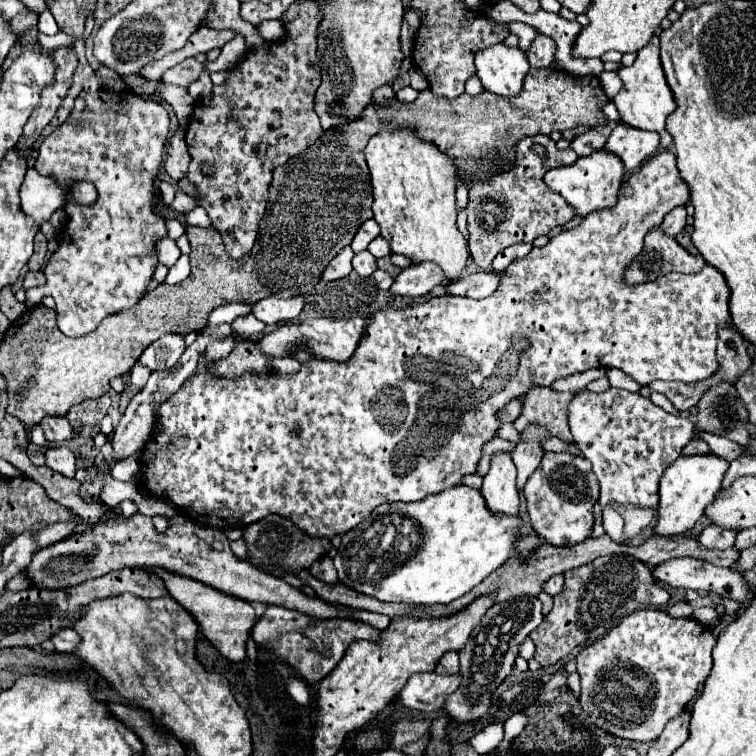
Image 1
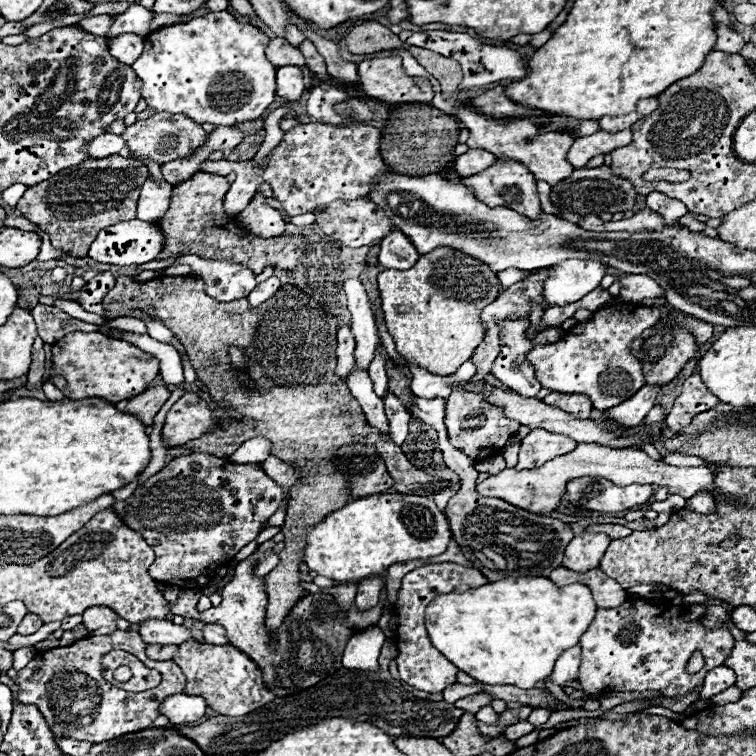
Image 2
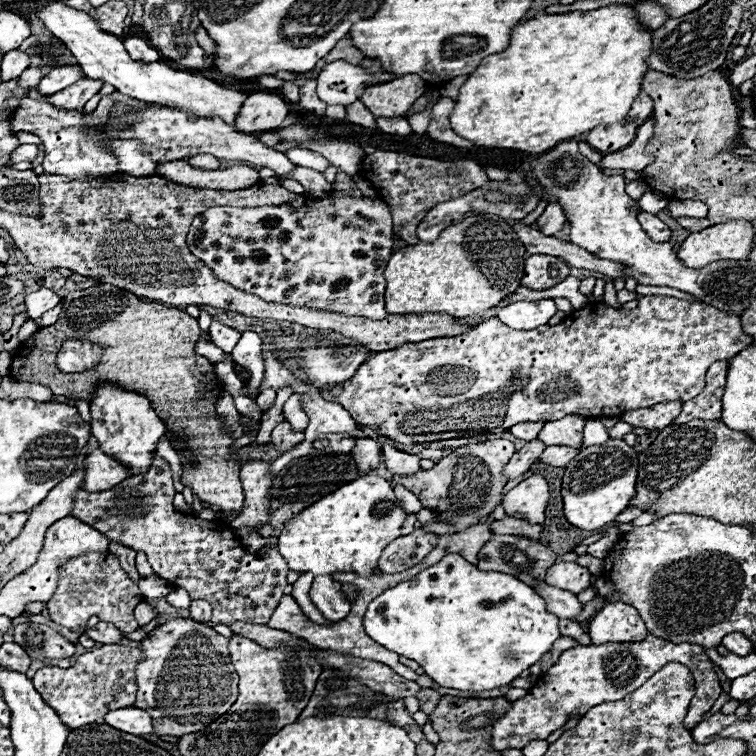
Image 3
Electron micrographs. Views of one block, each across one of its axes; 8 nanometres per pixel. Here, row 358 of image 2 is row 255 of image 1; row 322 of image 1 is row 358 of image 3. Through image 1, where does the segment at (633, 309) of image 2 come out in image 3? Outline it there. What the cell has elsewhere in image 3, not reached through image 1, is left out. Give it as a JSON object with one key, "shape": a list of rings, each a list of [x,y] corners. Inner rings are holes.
{"shape":[[[644,296],[638,300],[638,306],[634,310],[616,310],[612,306],[606,306],[604,302],[590,302],[584,308],[570,312],[566,316],[566,320],[562,320],[562,324],[558,324],[558,326],[546,324],[542,328],[522,330],[522,332],[506,328],[506,324],[502,324],[498,318],[490,318],[462,336],[444,336],[444,338],[424,340],[422,344],[402,344],[390,352],[376,352],[368,360],[364,360],[364,364],[356,370],[356,374],[350,380],[338,384],[342,388],[342,392],[338,396],[330,394],[334,384],[322,386],[322,388],[318,388],[318,392],[326,400],[338,402],[342,408],[346,408],[350,412],[350,416],[356,420],[356,424],[378,430],[380,436],[392,438],[394,442],[400,442],[400,444],[424,444],[424,442],[466,438],[466,436],[476,436],[476,434],[502,434],[520,422],[536,422],[536,420],[550,422],[550,420],[560,420],[562,416],[568,416],[568,414],[580,414],[586,418],[620,416],[626,410],[648,408],[648,406],[668,402],[668,400],[686,402],[686,400],[698,396],[698,392],[702,392],[704,374],[710,368],[710,364],[714,364],[718,360],[730,360],[738,352],[748,348],[750,344],[752,344],[752,340],[750,340],[750,336],[746,336],[742,332],[738,316],[726,316],[726,312],[706,306],[704,302],[690,302],[690,300],[680,300],[680,298],[672,298],[672,296]]]}

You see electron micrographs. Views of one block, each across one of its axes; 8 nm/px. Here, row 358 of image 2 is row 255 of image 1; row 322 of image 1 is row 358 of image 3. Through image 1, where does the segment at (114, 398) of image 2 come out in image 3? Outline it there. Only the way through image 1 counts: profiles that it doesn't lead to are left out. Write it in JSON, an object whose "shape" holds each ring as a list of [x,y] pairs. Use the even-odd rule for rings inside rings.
{"shape":[[[66,340],[58,352],[58,368],[68,372],[84,372],[100,362],[102,348],[84,340]]]}

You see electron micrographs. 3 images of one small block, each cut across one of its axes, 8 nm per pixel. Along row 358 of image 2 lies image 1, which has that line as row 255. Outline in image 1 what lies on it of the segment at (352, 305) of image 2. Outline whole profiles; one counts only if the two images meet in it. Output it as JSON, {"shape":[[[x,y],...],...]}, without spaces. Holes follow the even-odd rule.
{"shape":[[[364,250],[364,252],[358,252],[354,256],[352,266],[360,276],[372,276],[374,270],[376,270],[376,258],[368,250]]]}

